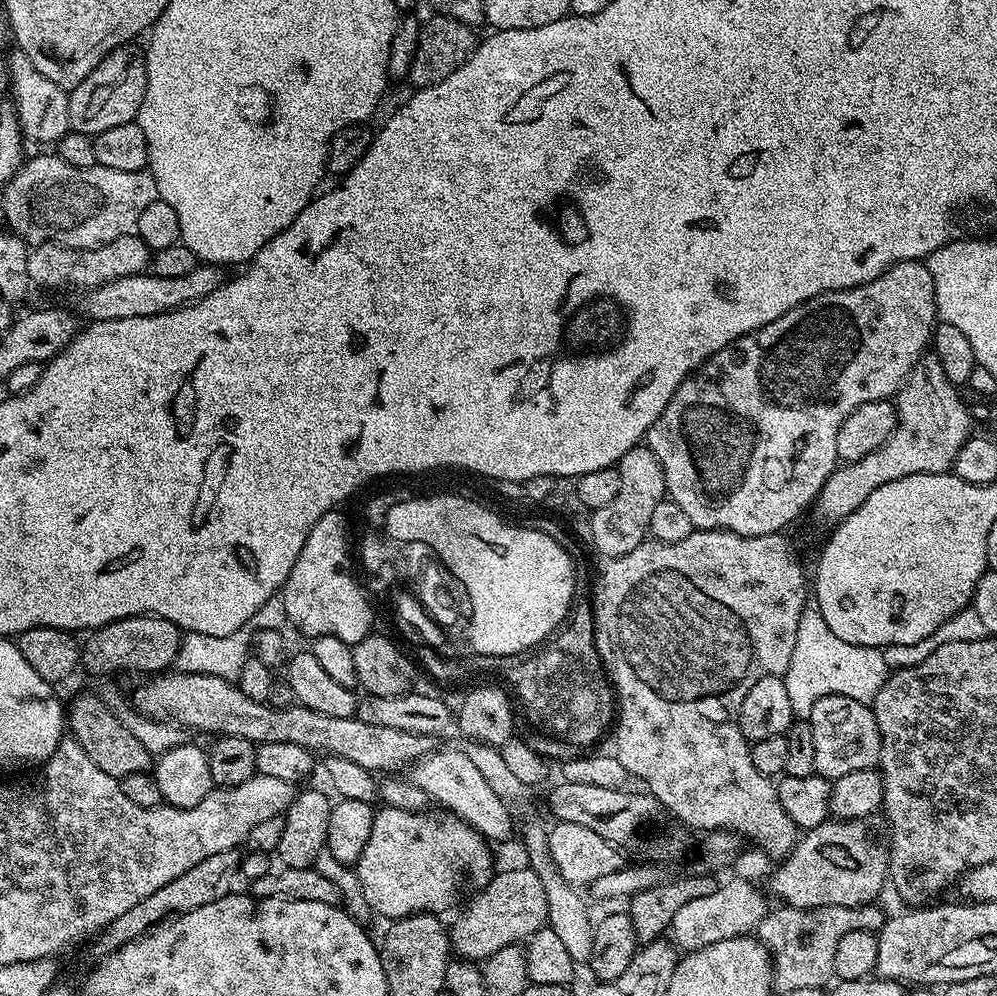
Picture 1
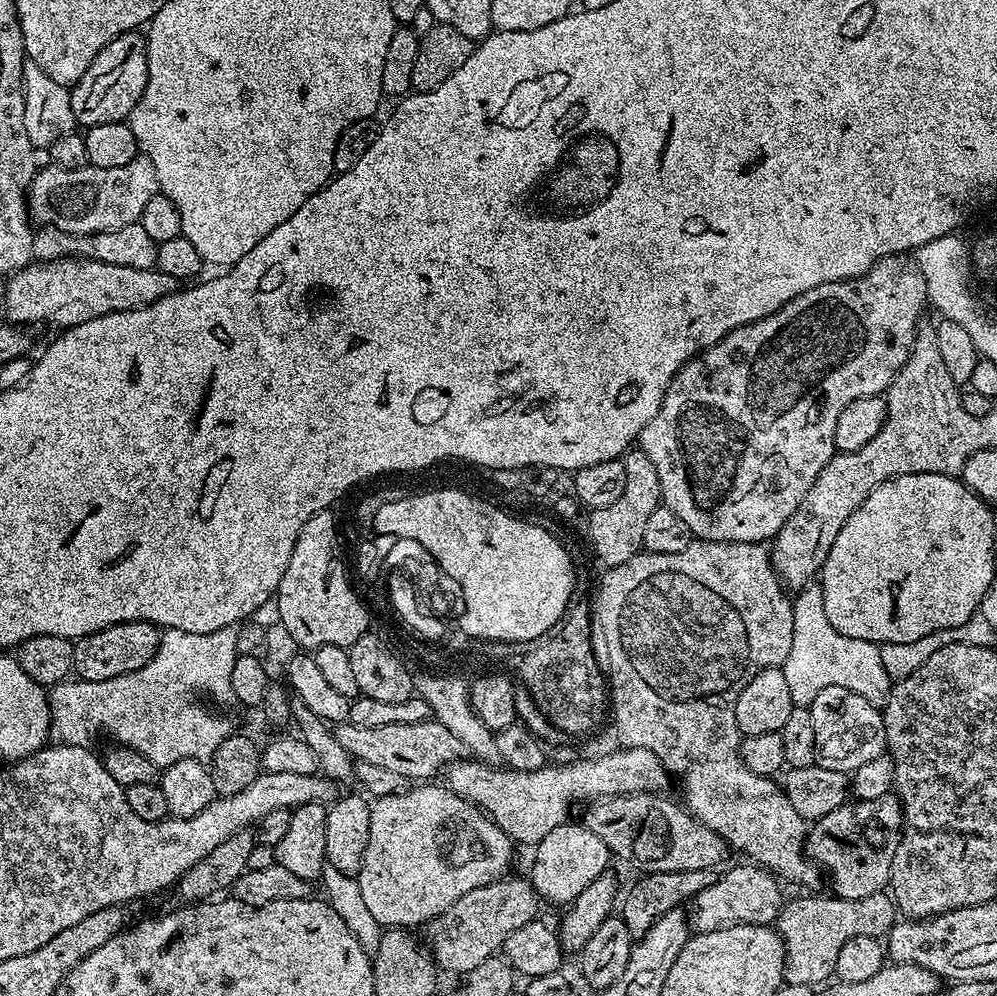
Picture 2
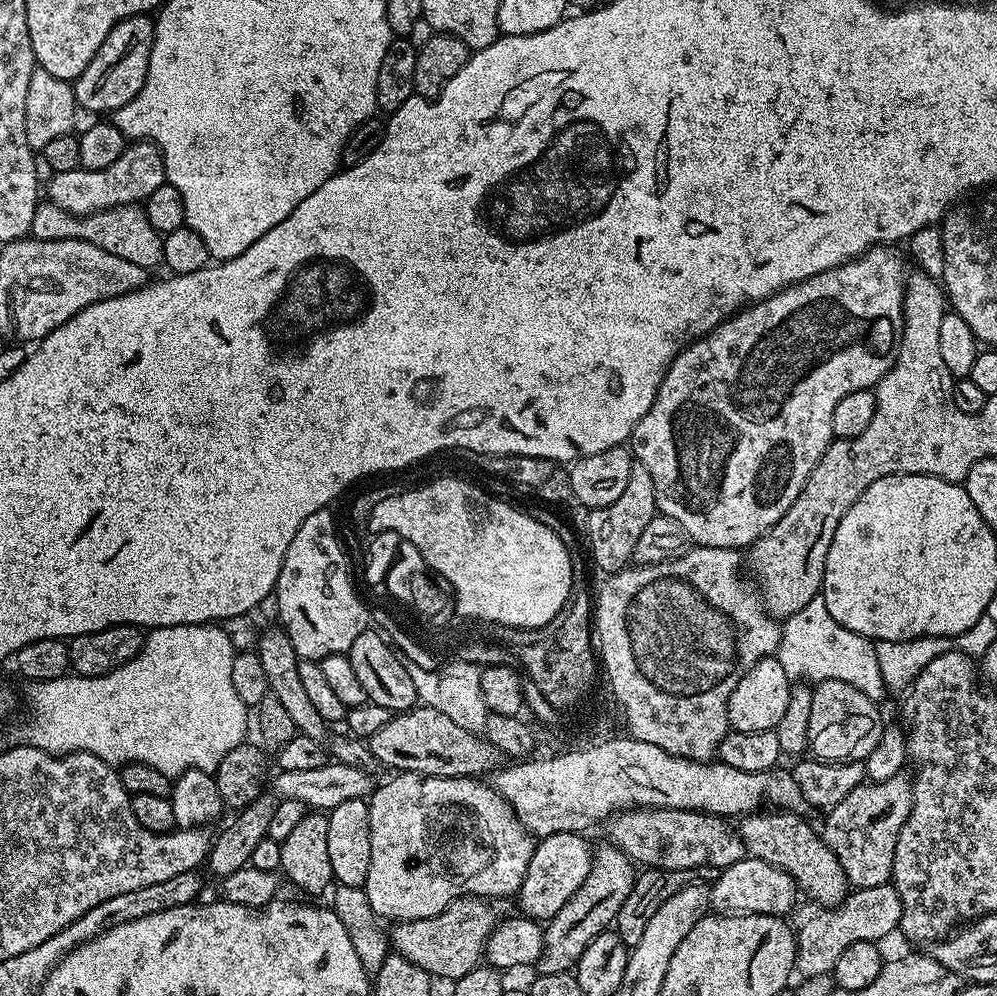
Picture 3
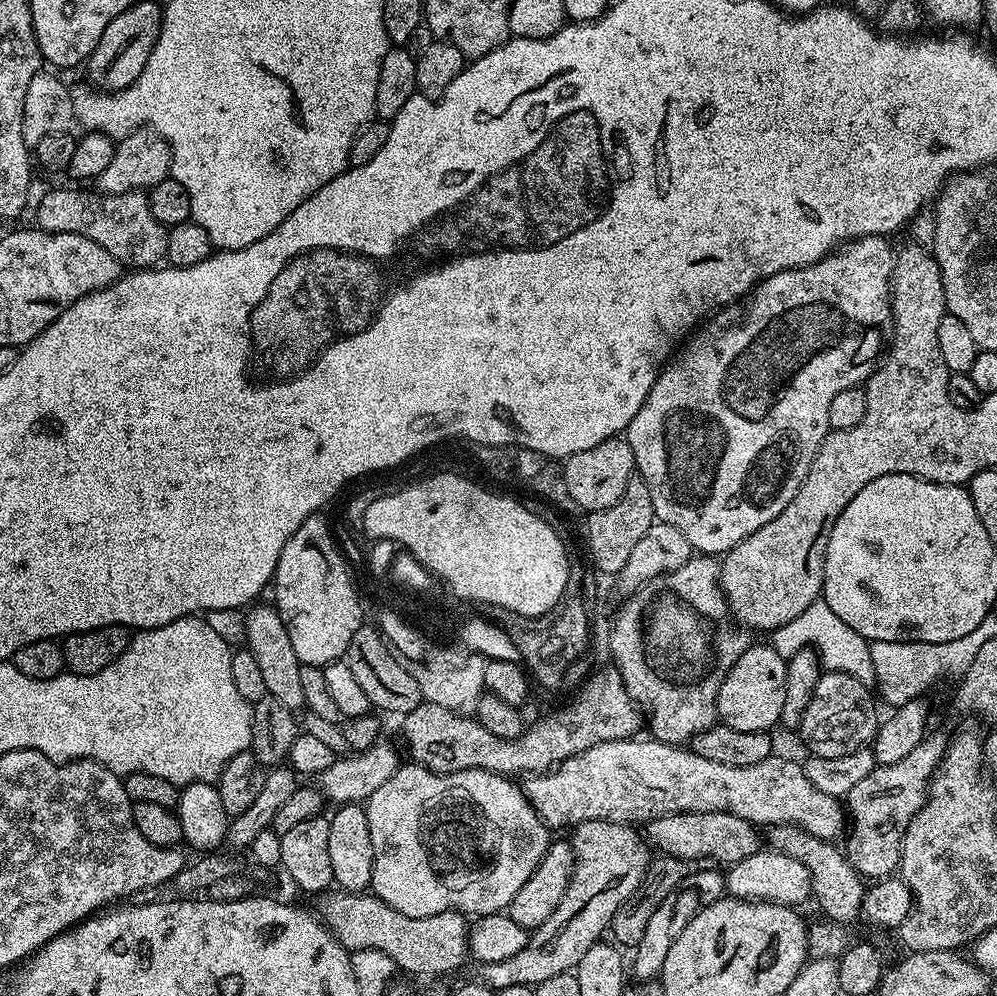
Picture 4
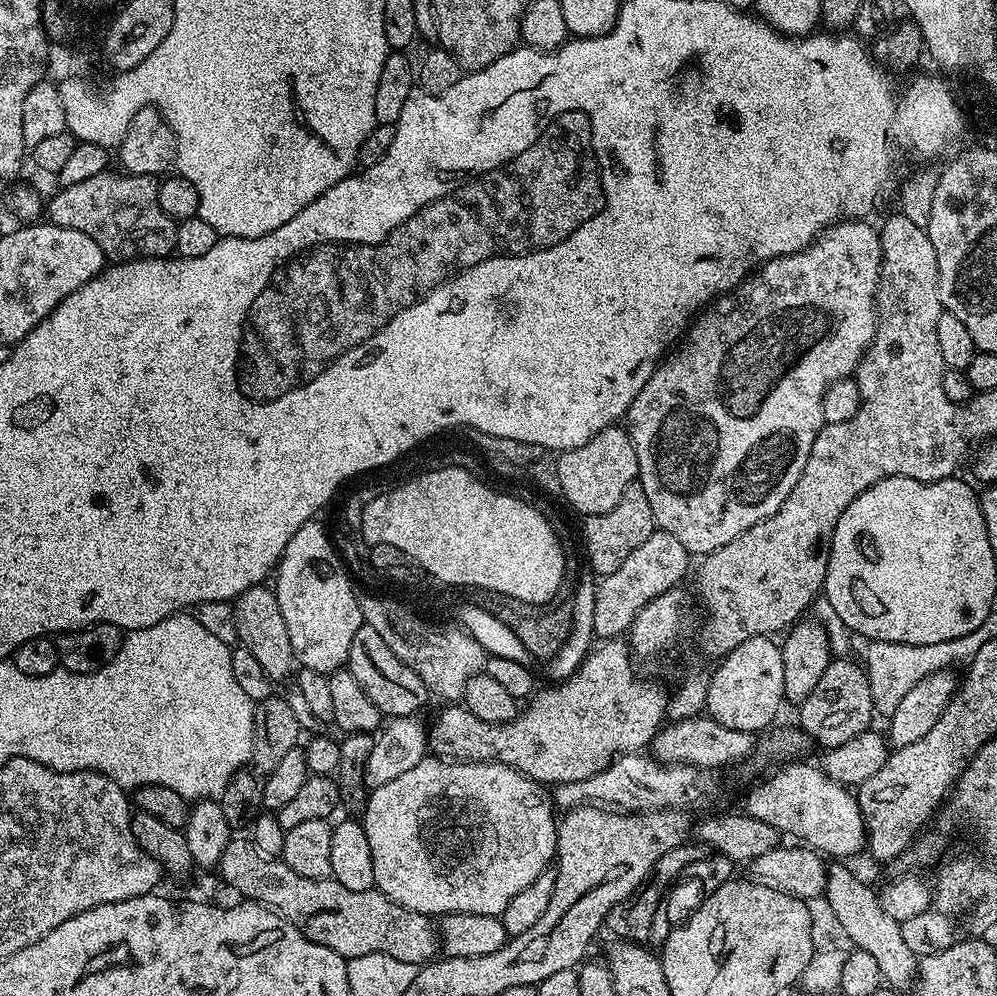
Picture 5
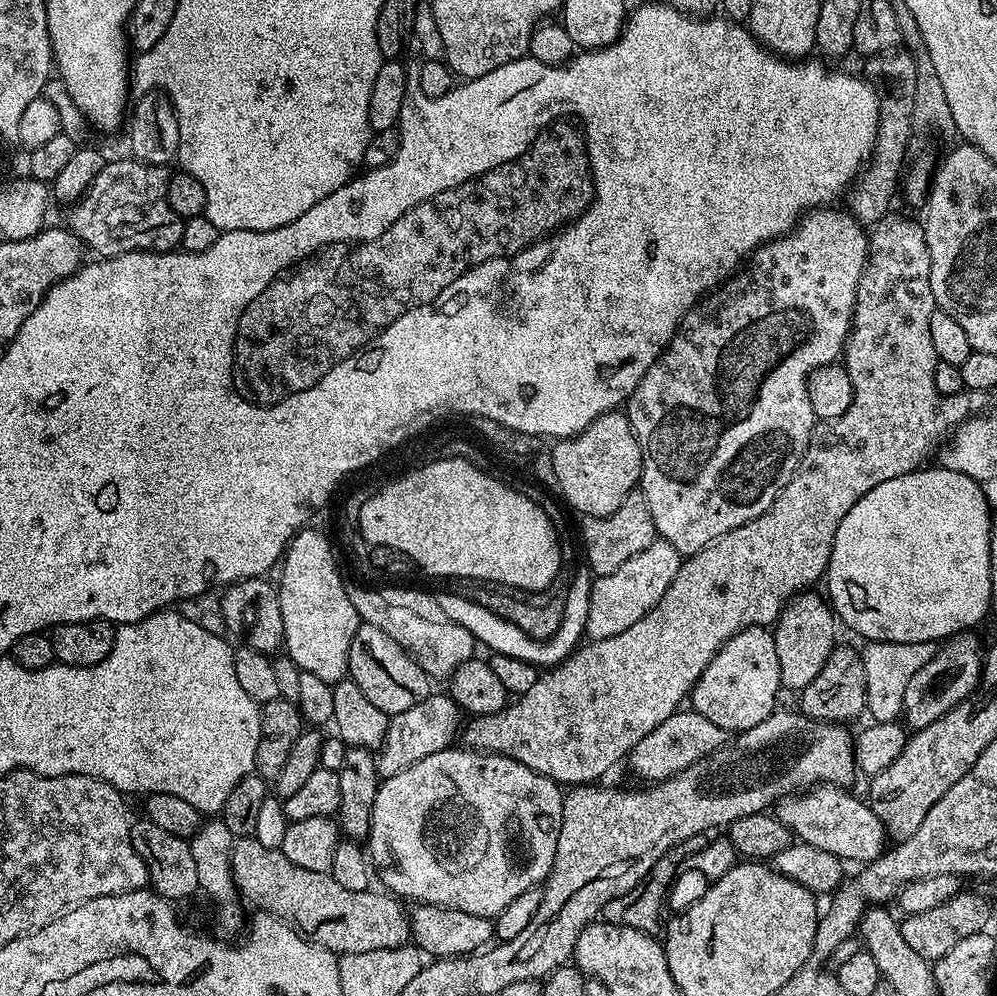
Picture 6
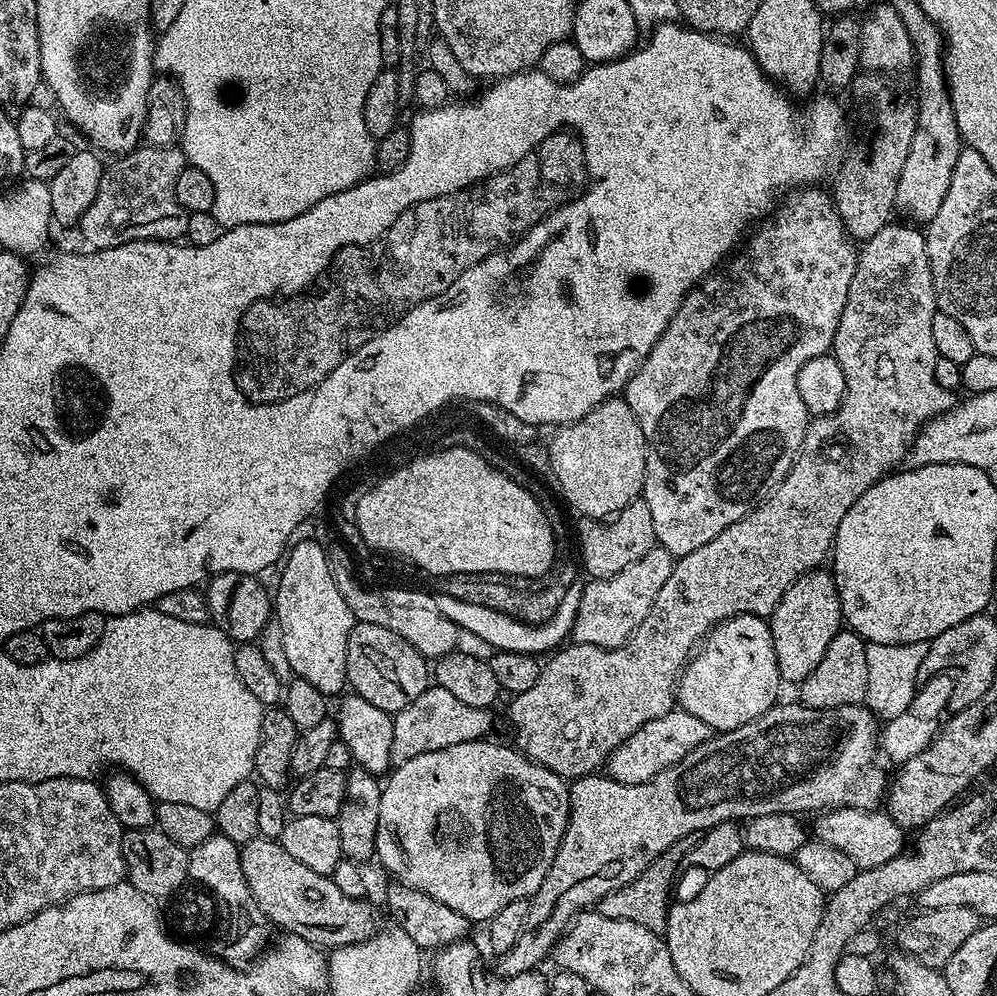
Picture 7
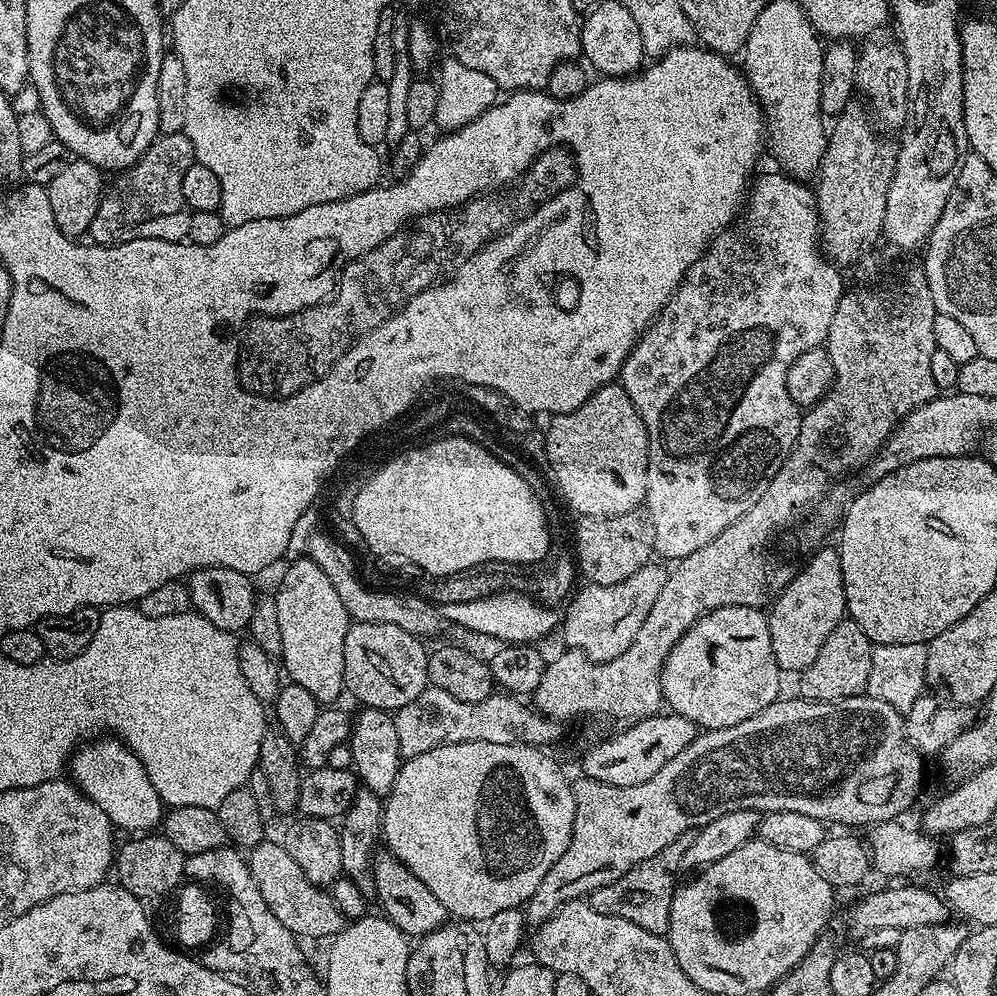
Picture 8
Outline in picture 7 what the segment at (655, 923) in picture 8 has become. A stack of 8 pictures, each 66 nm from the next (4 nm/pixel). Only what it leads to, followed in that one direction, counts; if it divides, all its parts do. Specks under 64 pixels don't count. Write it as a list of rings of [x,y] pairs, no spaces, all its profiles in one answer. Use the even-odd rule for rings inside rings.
[[[695,832],[686,834],[686,838],[674,842],[674,846],[670,846],[665,852],[658,854],[658,858],[654,858],[654,862],[650,862],[650,866],[646,870],[642,870],[642,874],[638,874],[638,878],[634,878],[634,882],[606,894],[606,898],[599,900],[594,906],[595,911],[602,913],[606,918],[618,918],[622,922],[638,922],[638,926],[646,926],[646,930],[664,933],[670,901],[673,899],[673,897],[671,898],[672,883],[676,880],[676,872],[681,871],[682,858],[686,858],[686,854],[690,854],[690,850],[694,850],[694,846],[698,846],[700,837],[701,833]]]

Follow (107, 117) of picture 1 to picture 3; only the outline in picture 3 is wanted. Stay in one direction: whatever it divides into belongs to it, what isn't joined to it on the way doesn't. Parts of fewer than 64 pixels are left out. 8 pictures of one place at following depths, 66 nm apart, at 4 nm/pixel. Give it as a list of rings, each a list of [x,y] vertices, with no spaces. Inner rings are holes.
[[[151,15],[131,16],[114,26],[106,34],[106,42],[98,46],[98,54],[90,58],[90,66],[74,81],[76,102],[88,112],[115,114],[126,102],[133,100],[146,82],[146,70],[150,66],[150,50],[154,42],[156,26]]]

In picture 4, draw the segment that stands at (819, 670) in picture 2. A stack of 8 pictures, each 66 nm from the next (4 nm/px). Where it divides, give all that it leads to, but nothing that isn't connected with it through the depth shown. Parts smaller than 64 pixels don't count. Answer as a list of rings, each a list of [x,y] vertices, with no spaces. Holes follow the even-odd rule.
[[[823,598],[810,602],[798,618],[790,618],[786,626],[778,626],[770,634],[770,643],[785,661],[802,648],[813,649],[820,658],[821,665],[829,672],[841,672],[858,678],[864,684],[871,685],[874,681],[874,662],[870,658],[870,643],[858,630],[850,630]]]

